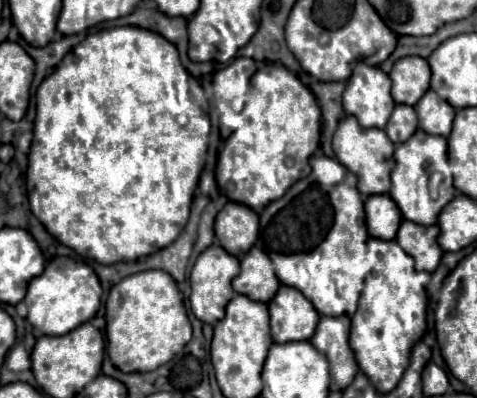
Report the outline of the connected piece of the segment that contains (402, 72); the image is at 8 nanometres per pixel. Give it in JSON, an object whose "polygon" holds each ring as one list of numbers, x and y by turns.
{"polygon":[[403,57,393,65,389,77,393,81,391,95,395,103,415,105,429,89,431,69,423,57]]}

